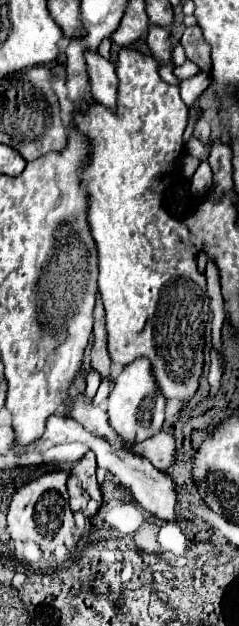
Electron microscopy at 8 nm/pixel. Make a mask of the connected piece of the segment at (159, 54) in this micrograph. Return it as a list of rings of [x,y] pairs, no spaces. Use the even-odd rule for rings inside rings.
[[[150,26],[150,34],[148,34],[148,46],[152,50],[152,56],[156,60],[160,60],[162,64],[170,64],[170,52],[172,52],[172,44],[170,44],[170,30],[162,28],[162,26]]]

